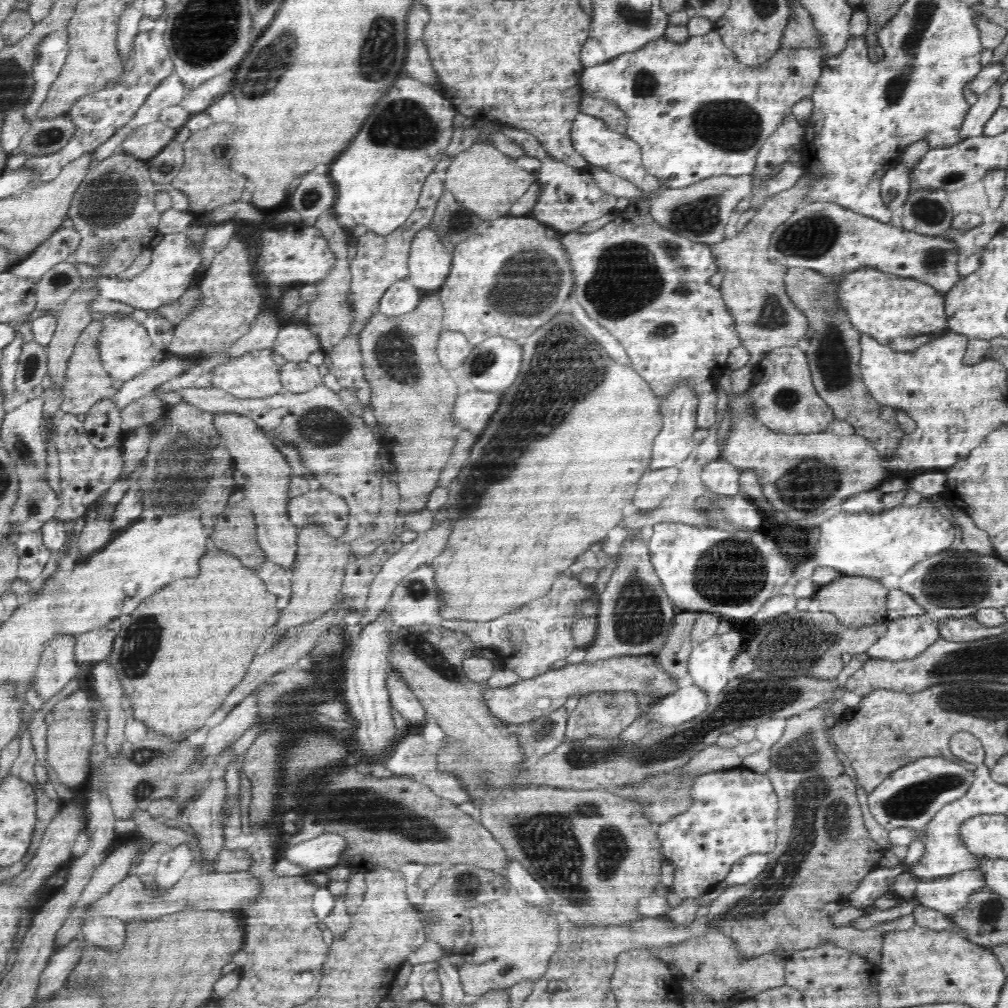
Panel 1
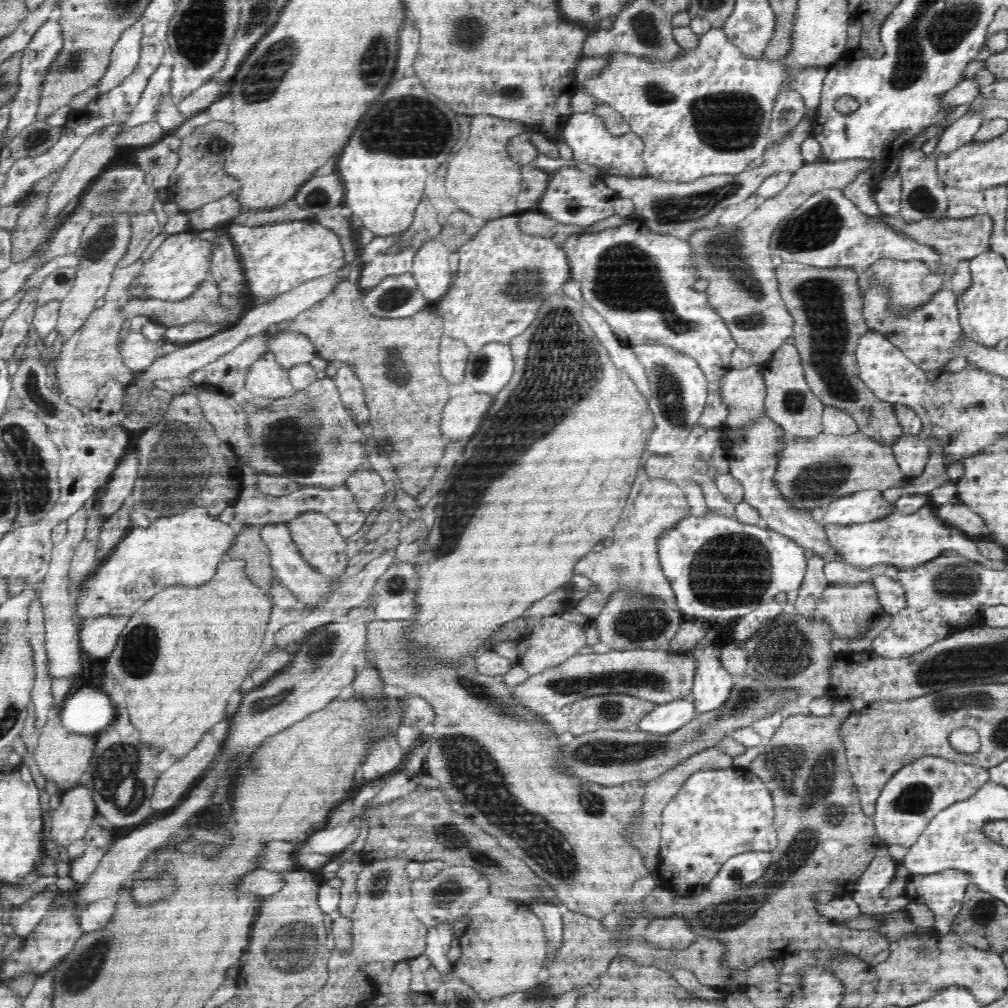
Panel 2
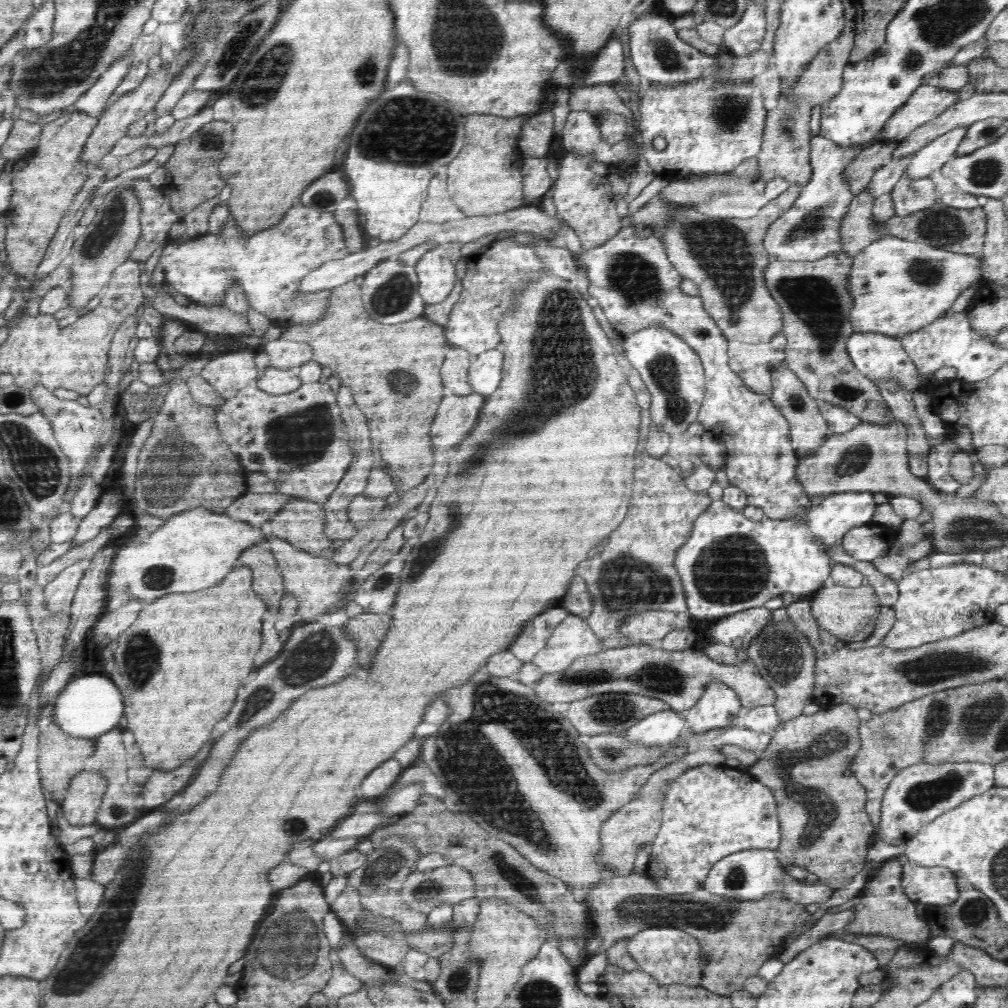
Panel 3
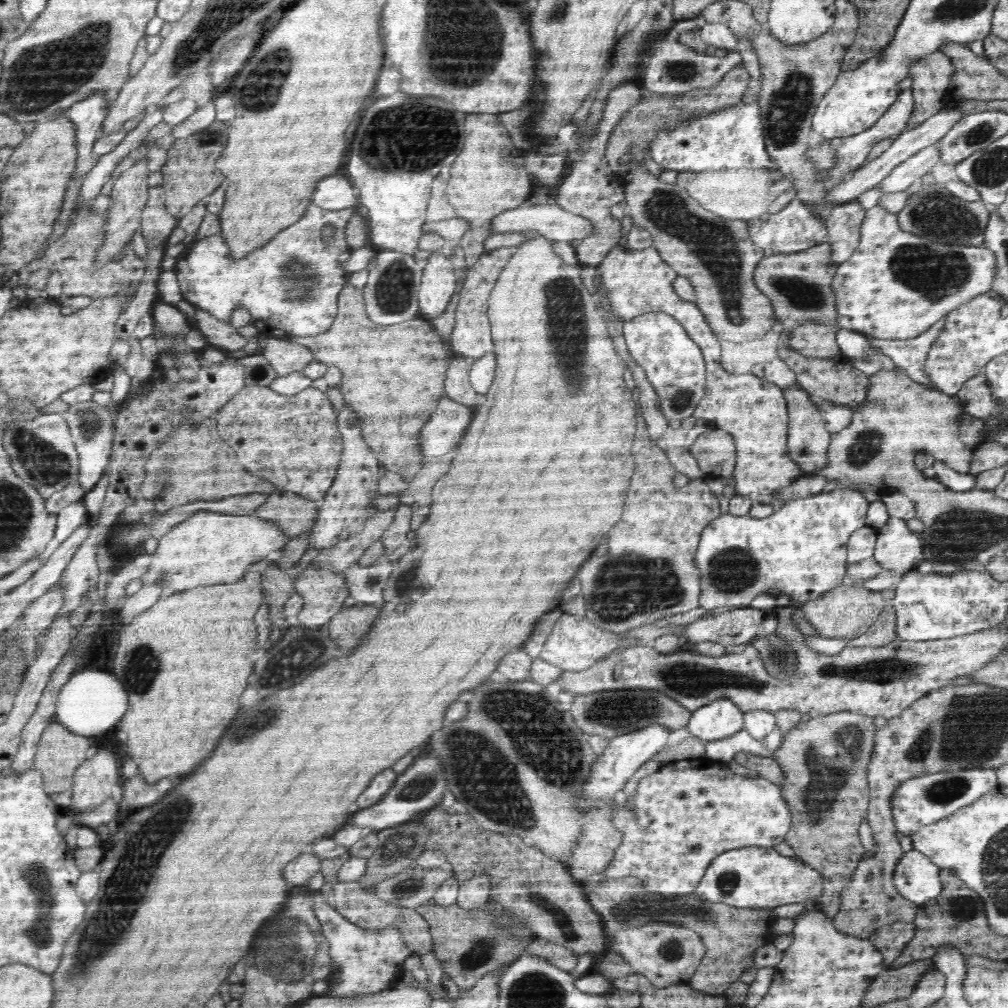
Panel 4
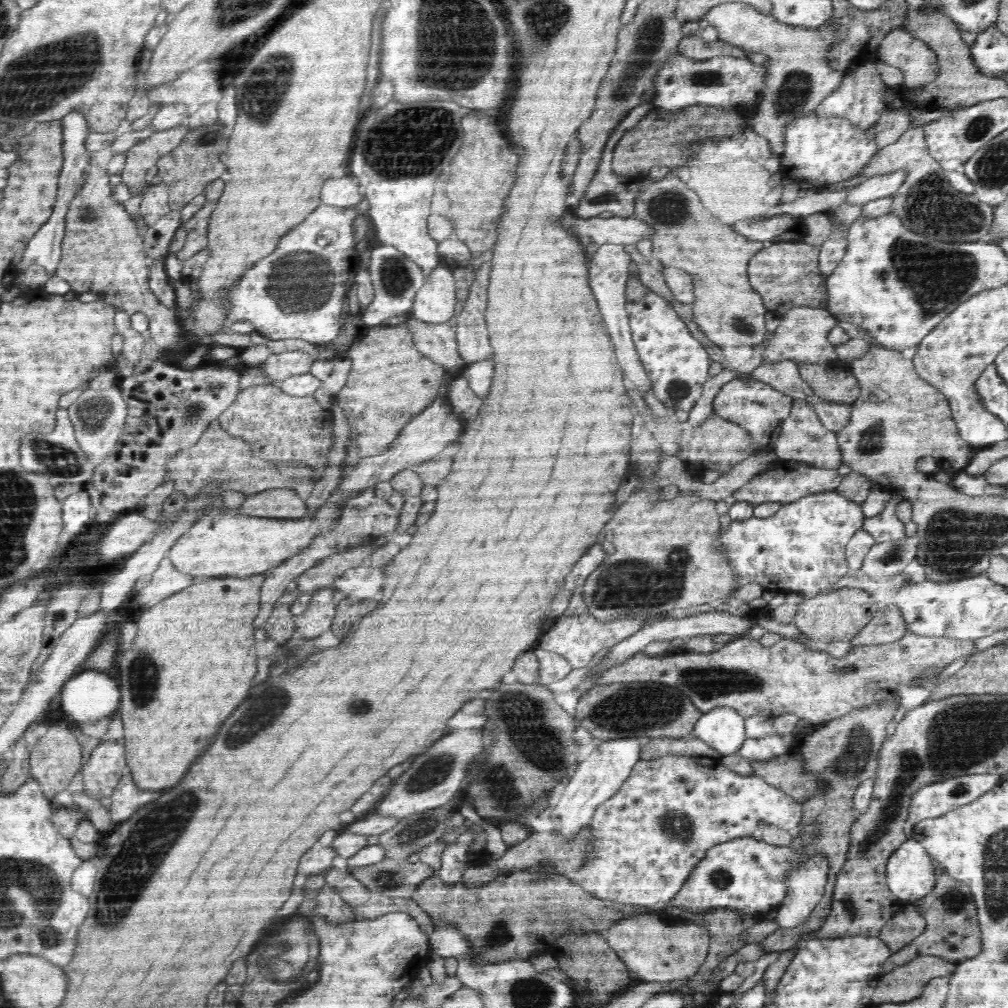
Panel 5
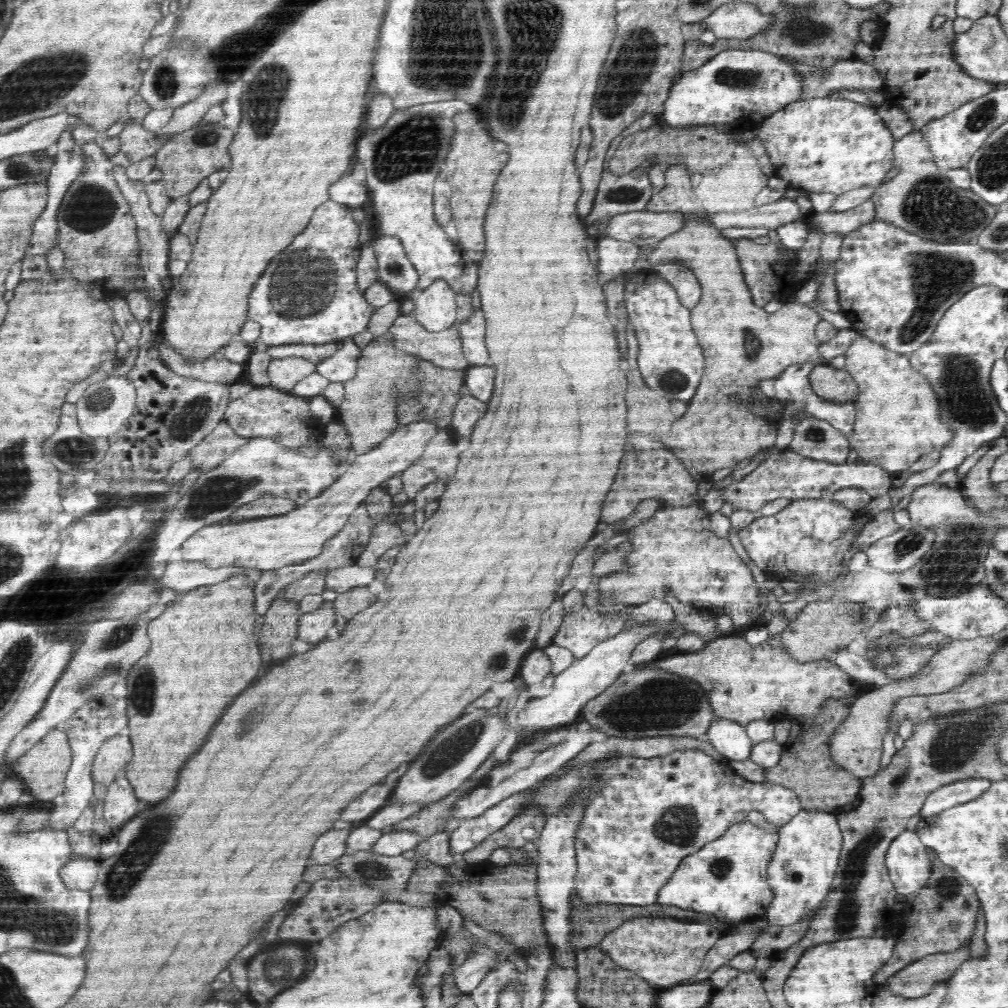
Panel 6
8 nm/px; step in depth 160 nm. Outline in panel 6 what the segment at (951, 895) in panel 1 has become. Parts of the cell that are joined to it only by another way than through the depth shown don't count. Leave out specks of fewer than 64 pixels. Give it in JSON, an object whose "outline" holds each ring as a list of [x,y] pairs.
{"outline":[[[906,830],[892,840],[885,863],[896,894],[906,898],[926,886],[932,870],[927,850],[915,832]]]}

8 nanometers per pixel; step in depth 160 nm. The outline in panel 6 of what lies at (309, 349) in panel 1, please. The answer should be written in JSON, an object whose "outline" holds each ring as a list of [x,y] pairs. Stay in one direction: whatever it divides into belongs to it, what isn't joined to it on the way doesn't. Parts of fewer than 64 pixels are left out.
{"outline":[[[291,356],[283,359],[272,359],[267,368],[271,385],[274,388],[290,392],[302,378],[314,374],[317,365],[308,359]]]}

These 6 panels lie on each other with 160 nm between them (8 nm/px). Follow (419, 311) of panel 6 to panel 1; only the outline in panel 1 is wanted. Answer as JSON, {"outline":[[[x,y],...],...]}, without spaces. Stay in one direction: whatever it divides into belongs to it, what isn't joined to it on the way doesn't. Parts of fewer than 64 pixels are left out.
{"outline":[[[431,227],[418,231],[409,252],[409,279],[422,292],[439,292],[451,269],[450,252]]]}

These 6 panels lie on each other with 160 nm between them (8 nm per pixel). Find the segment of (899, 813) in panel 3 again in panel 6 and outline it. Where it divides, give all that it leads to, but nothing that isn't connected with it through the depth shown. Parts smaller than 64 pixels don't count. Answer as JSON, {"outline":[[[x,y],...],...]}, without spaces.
{"outline":[[[970,778],[946,784],[935,792],[930,792],[919,815],[922,818],[929,818],[957,804],[976,800],[990,789],[991,784],[991,780],[986,780],[986,778]]]}

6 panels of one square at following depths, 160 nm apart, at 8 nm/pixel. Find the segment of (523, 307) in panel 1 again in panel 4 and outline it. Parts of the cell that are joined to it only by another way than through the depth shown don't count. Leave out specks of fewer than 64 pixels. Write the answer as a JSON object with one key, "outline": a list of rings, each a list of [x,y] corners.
{"outline":[[[513,247],[484,252],[480,258],[468,268],[466,278],[459,293],[459,304],[456,308],[456,324],[450,333],[450,346],[453,355],[462,354],[470,358],[480,358],[488,352],[494,352],[494,342],[490,338],[490,322],[486,316],[486,306],[490,292],[500,277],[502,268],[508,264],[510,256],[514,254]]]}

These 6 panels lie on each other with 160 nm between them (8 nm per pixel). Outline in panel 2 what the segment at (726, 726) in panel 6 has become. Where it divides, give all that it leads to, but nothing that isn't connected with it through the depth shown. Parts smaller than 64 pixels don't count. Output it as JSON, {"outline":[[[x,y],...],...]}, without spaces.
{"outline":[[[712,642],[701,648],[694,647],[689,652],[697,664],[690,694],[696,705],[696,714],[722,706],[733,687],[732,675],[722,667],[718,657],[722,645]]]}

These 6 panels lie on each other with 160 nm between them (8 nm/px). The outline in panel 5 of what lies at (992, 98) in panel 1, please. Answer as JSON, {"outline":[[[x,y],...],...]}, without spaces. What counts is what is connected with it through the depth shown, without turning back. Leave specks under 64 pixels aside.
{"outline":[[[904,169],[869,177],[865,182],[852,188],[852,192],[846,198],[846,204],[864,205],[878,198],[892,196],[892,194],[896,194],[904,182],[904,178],[906,178]]]}

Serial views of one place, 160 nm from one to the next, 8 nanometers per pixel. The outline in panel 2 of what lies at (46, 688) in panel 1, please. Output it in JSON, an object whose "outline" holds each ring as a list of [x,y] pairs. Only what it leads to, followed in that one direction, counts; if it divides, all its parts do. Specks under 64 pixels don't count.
{"outline":[[[82,506],[78,512],[74,512],[68,524],[67,535],[58,543],[53,545],[53,553],[47,575],[41,581],[38,588],[39,600],[43,607],[44,618],[46,618],[46,638],[44,646],[46,649],[48,664],[48,674],[51,679],[72,678],[80,672],[80,642],[78,642],[78,630],[74,626],[74,610],[70,604],[70,592],[68,591],[70,579],[68,579],[68,568],[70,568],[75,548],[84,539],[85,528],[87,527],[86,508]]]}

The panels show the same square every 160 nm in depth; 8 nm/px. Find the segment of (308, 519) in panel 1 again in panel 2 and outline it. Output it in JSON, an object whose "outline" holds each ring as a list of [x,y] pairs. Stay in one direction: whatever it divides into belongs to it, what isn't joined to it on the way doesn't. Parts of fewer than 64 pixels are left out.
{"outline":[[[244,478],[242,480],[242,492],[236,500],[236,520],[252,526],[264,526],[265,524],[282,524],[298,518],[302,512],[321,512],[328,519],[333,521],[338,527],[338,532],[344,539],[353,534],[361,532],[366,516],[356,504],[355,496],[346,490],[347,486],[340,485],[334,488],[322,487],[300,487],[289,495],[274,497],[266,495],[256,488],[254,478]]]}

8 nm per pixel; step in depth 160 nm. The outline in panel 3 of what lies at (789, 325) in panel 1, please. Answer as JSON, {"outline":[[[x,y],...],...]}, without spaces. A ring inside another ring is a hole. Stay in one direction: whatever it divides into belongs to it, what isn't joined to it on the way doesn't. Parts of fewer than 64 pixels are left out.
{"outline":[[[894,140],[878,142],[870,148],[862,149],[853,158],[853,161],[846,165],[843,177],[847,180],[847,185],[854,196],[868,187],[874,173],[890,159],[890,154],[894,152],[897,143]],[[791,184],[780,196],[768,202],[764,208],[760,208],[760,212],[754,218],[746,218],[746,220],[716,217],[704,214],[696,208],[673,206],[669,202],[663,202],[654,197],[638,211],[622,218],[621,222],[626,227],[630,227],[630,224],[646,224],[655,230],[655,234],[666,245],[665,251],[668,253],[668,259],[683,279],[692,280],[698,286],[704,309],[728,340],[744,340],[746,342],[746,336],[758,336],[758,342],[768,342],[782,331],[783,319],[779,305],[771,296],[766,285],[766,266],[773,258],[764,247],[764,232],[768,230],[770,220],[780,218],[789,208],[792,208],[792,204],[796,202],[802,189],[802,186],[798,184]]]}

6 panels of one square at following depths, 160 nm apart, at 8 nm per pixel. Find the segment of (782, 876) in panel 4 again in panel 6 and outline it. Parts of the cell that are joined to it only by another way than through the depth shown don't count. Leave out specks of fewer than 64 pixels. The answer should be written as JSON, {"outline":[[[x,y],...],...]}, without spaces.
{"outline":[[[743,821],[741,824],[732,825],[722,836],[702,846],[698,852],[682,859],[670,880],[662,886],[657,902],[667,904],[668,907],[680,907],[694,912],[707,912],[714,915],[724,923],[740,923],[767,916],[767,908],[774,899],[774,892],[768,884],[766,868],[779,840],[779,828],[770,829],[756,827],[756,825]]]}

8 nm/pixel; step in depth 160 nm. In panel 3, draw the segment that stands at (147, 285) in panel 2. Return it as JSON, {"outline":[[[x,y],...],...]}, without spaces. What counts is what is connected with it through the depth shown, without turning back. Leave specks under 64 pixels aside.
{"outline":[[[298,206],[298,208],[290,208],[290,212],[286,212],[286,214],[288,216],[283,218],[280,224],[274,224],[268,230],[262,230],[258,234],[244,236],[240,228],[228,227],[226,230],[221,230],[220,234],[208,232],[196,236],[190,241],[180,242],[180,244],[169,240],[151,262],[150,267],[152,264],[160,266],[164,270],[165,282],[176,292],[187,297],[191,303],[218,306],[220,302],[223,302],[226,290],[230,290],[232,284],[238,284],[246,294],[250,306],[256,312],[265,315],[271,325],[287,329],[289,326],[311,325],[320,322],[326,316],[326,306],[330,302],[328,298],[330,298],[332,290],[298,295],[300,282],[302,278],[305,278],[312,270],[316,270],[318,266],[322,266],[324,262],[344,258],[350,252],[345,245],[343,230],[335,221],[333,213]]]}

